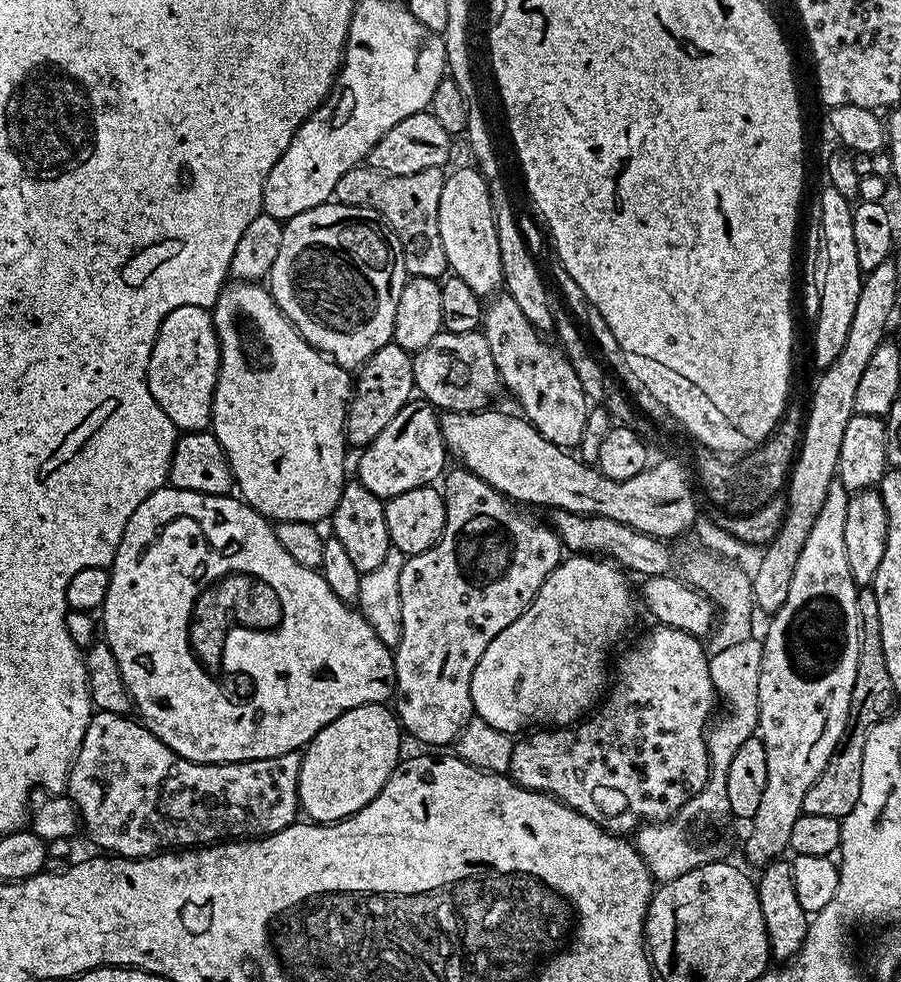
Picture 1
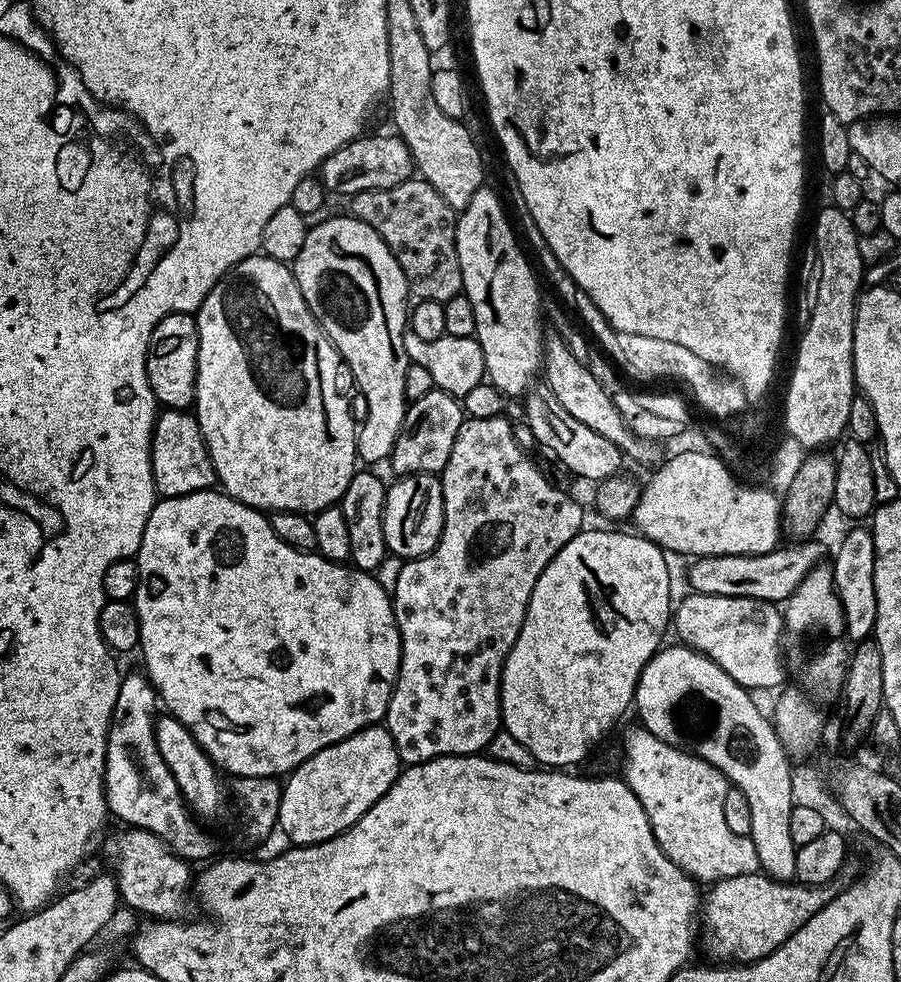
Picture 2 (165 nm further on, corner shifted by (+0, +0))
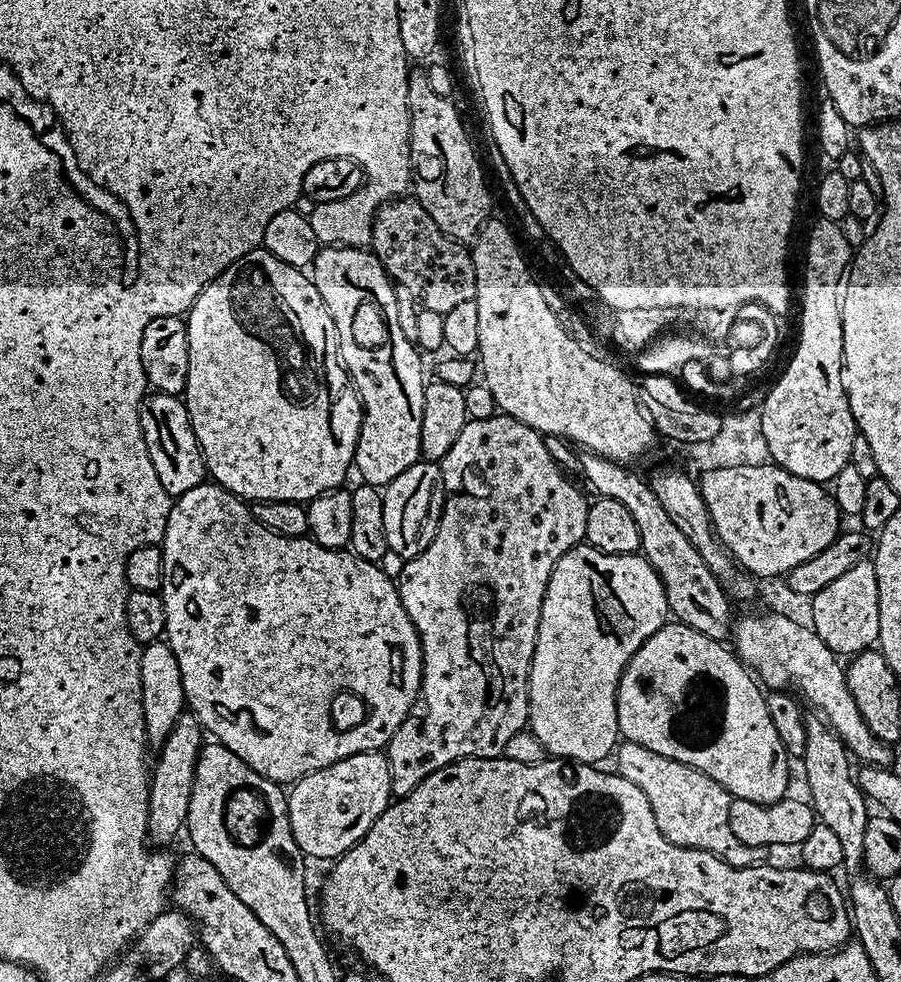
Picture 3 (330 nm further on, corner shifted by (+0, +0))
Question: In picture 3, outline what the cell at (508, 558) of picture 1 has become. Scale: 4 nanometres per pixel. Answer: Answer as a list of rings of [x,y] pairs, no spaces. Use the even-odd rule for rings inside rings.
[[[497,414],[481,420],[469,420],[466,426],[462,426],[462,434],[454,446],[439,461],[440,473],[444,479],[444,509],[440,512],[438,530],[426,546],[417,556],[411,557],[404,565],[404,574],[399,581],[400,597],[406,614],[410,614],[410,622],[414,622],[416,633],[422,646],[422,678],[420,679],[420,695],[422,708],[425,712],[421,720],[409,718],[398,726],[394,738],[390,738],[386,749],[388,765],[390,766],[390,786],[393,797],[408,796],[418,782],[425,780],[434,770],[445,768],[456,760],[468,758],[484,758],[494,760],[503,757],[506,742],[514,738],[514,734],[525,731],[528,722],[528,679],[530,678],[530,666],[534,658],[534,646],[538,638],[538,622],[542,614],[542,598],[546,598],[546,586],[550,582],[550,574],[562,558],[571,548],[584,540],[586,534],[586,514],[588,513],[589,501],[568,481],[566,473],[560,469],[558,461],[552,457],[548,449],[549,441],[541,433],[518,422],[514,418]]]

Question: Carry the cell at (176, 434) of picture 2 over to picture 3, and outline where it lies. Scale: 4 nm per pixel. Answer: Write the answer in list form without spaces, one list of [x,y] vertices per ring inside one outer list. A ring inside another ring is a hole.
[[[157,391],[145,395],[140,404],[140,425],[142,426],[142,438],[146,438],[146,450],[150,450],[150,462],[154,462],[158,482],[162,482],[162,490],[166,490],[168,496],[173,498],[181,496],[186,494],[186,490],[194,490],[194,486],[205,483],[204,455],[200,452],[200,443],[194,434],[188,411],[180,396],[171,396]]]

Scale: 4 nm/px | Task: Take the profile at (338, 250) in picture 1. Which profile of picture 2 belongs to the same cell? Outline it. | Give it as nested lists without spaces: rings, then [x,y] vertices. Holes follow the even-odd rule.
[[[345,214],[313,223],[306,234],[306,242],[302,242],[302,250],[298,250],[290,267],[298,282],[298,290],[302,290],[302,298],[306,298],[306,306],[310,306],[314,318],[340,353],[347,371],[348,368],[352,371],[364,395],[364,404],[368,409],[364,412],[364,424],[362,420],[356,433],[356,455],[363,463],[365,460],[368,466],[376,466],[372,464],[379,460],[387,461],[402,430],[404,412],[410,403],[406,394],[406,370],[410,361],[403,345],[410,300],[402,266],[398,266],[394,254],[390,254],[390,246],[382,242],[380,235],[369,224],[354,215]]]

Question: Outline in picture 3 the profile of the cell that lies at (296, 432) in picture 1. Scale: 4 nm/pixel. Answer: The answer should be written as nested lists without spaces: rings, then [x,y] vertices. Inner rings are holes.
[[[263,247],[247,252],[238,262],[234,262],[222,274],[218,274],[198,294],[198,298],[186,313],[188,325],[188,345],[190,346],[190,366],[186,374],[186,386],[182,399],[194,434],[200,443],[200,452],[204,455],[204,467],[207,475],[221,488],[232,492],[245,502],[262,500],[295,500],[307,502],[323,492],[330,492],[341,487],[348,476],[348,468],[353,467],[356,459],[356,439],[360,437],[362,405],[359,395],[350,383],[350,377],[344,370],[340,358],[340,345],[336,339],[336,323],[322,302],[322,294],[314,286],[307,271],[290,266],[274,254],[264,251]]]

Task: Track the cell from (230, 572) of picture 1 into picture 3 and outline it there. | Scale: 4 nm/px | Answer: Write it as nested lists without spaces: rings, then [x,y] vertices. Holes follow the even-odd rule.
[[[205,482],[194,486],[194,490],[186,490],[186,494],[173,499],[170,518],[166,522],[164,538],[159,545],[159,549],[162,554],[162,582],[160,583],[159,593],[162,602],[166,606],[166,626],[164,627],[163,639],[167,640],[170,650],[174,650],[174,658],[178,658],[178,670],[182,672],[182,690],[184,691],[184,703],[187,711],[196,716],[203,731],[209,737],[215,738],[222,746],[234,750],[234,754],[238,754],[238,758],[242,758],[242,762],[246,762],[246,766],[250,766],[255,772],[266,777],[267,780],[273,780],[275,784],[281,786],[291,786],[306,774],[310,774],[314,770],[322,770],[342,758],[350,758],[354,754],[362,754],[363,752],[379,752],[387,749],[390,738],[394,738],[398,726],[402,726],[402,722],[413,715],[412,707],[415,704],[417,707],[418,697],[420,695],[422,646],[420,645],[420,639],[416,633],[414,622],[410,622],[410,614],[406,614],[406,610],[402,606],[402,598],[400,597],[400,589],[397,581],[393,577],[386,575],[380,569],[379,563],[371,560],[363,560],[361,556],[355,555],[348,550],[327,548],[319,544],[317,540],[311,538],[305,538],[303,536],[279,536],[277,532],[271,532],[266,526],[262,526],[262,522],[254,519],[251,507],[245,501],[241,500],[234,493],[227,492],[225,488],[221,488],[215,482]]]

